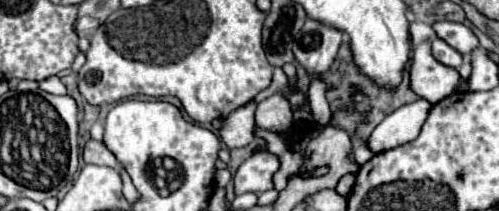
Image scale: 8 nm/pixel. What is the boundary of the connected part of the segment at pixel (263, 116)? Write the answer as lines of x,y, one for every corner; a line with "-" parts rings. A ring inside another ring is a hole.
280,93
258,103
256,125
260,125
260,129
281,135
284,129
288,129
293,124
292,119
293,113
290,104

